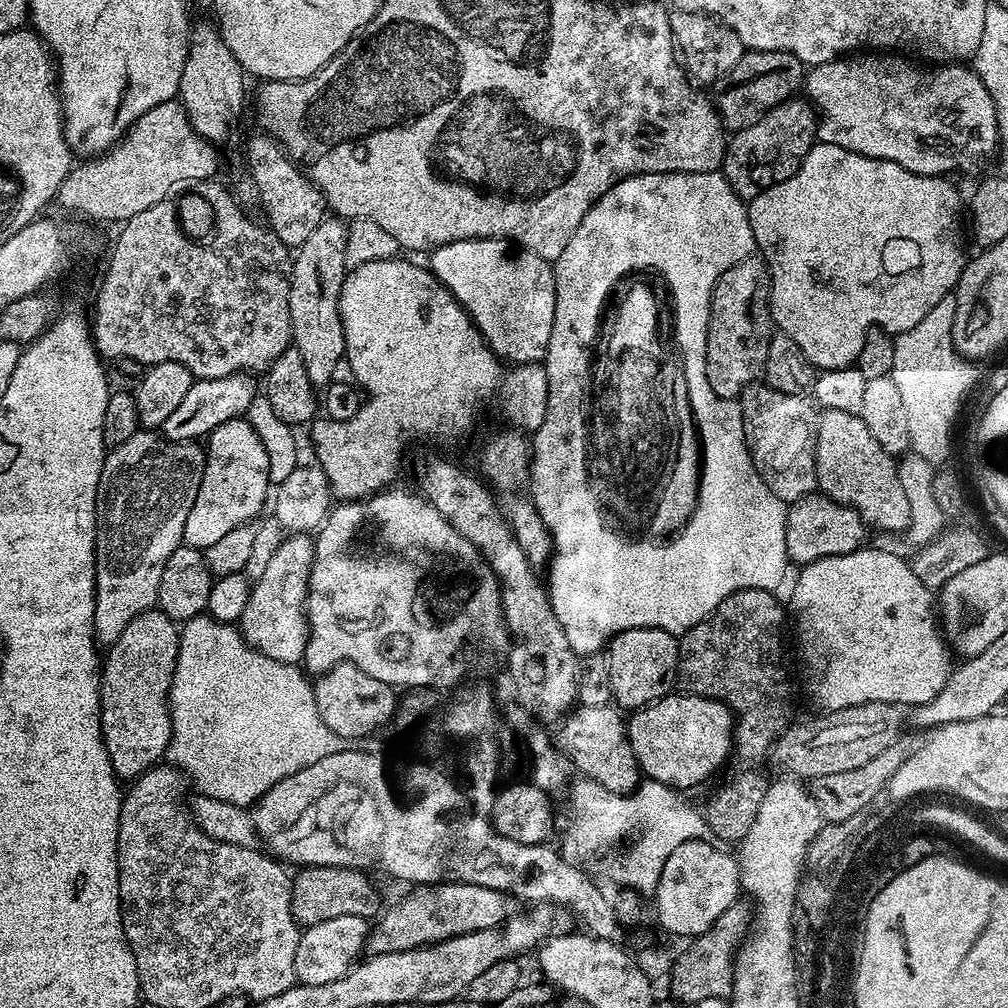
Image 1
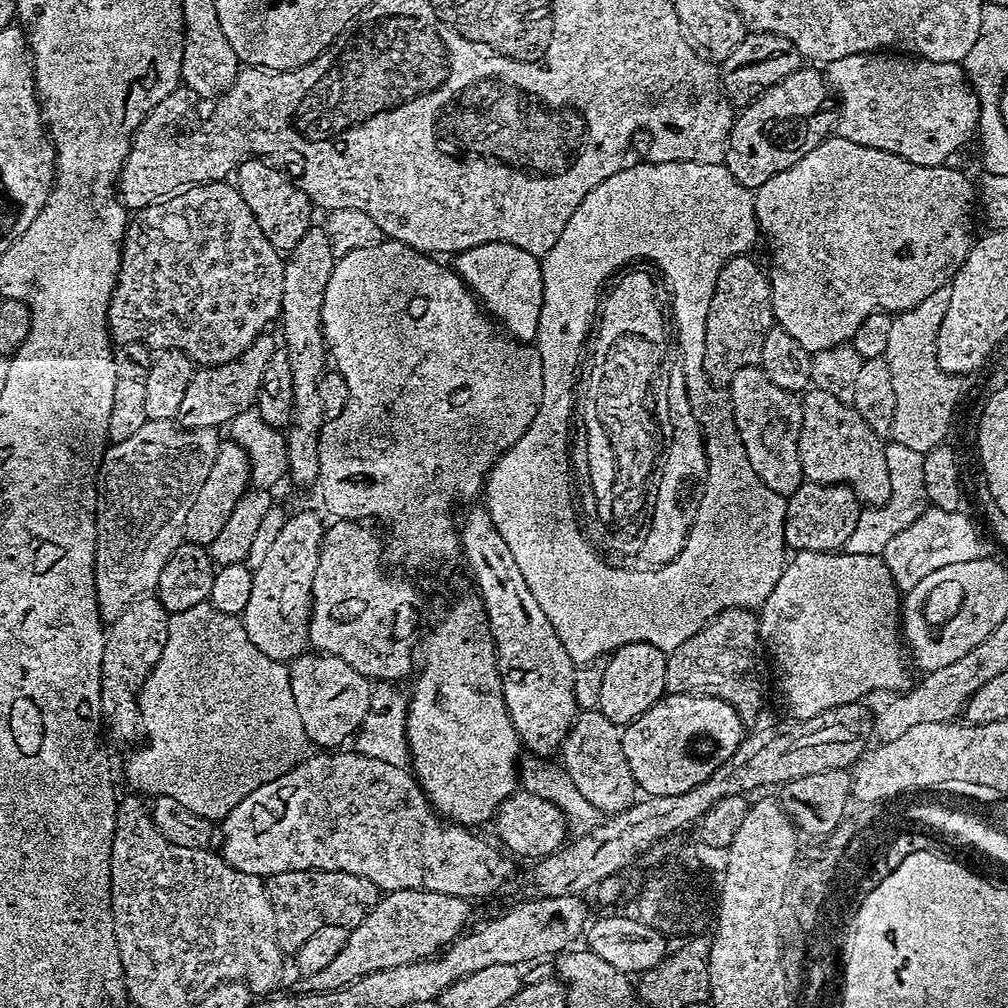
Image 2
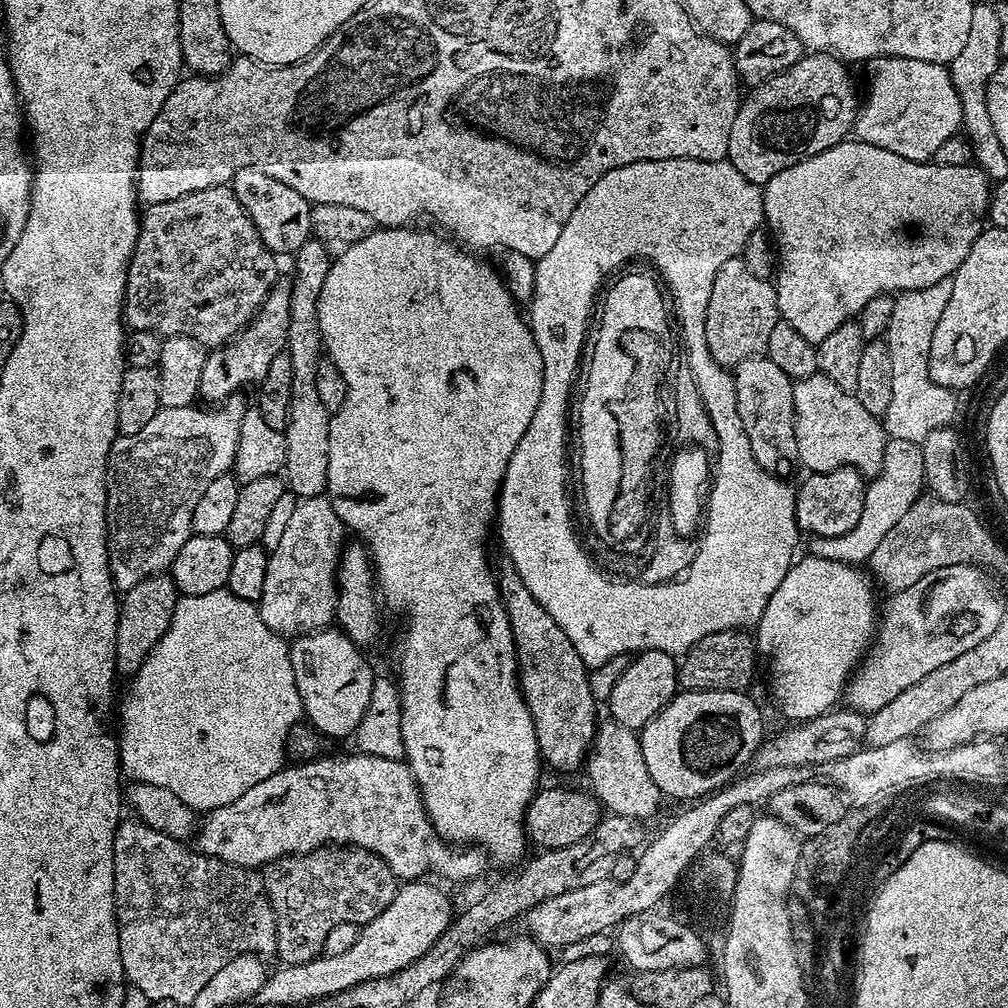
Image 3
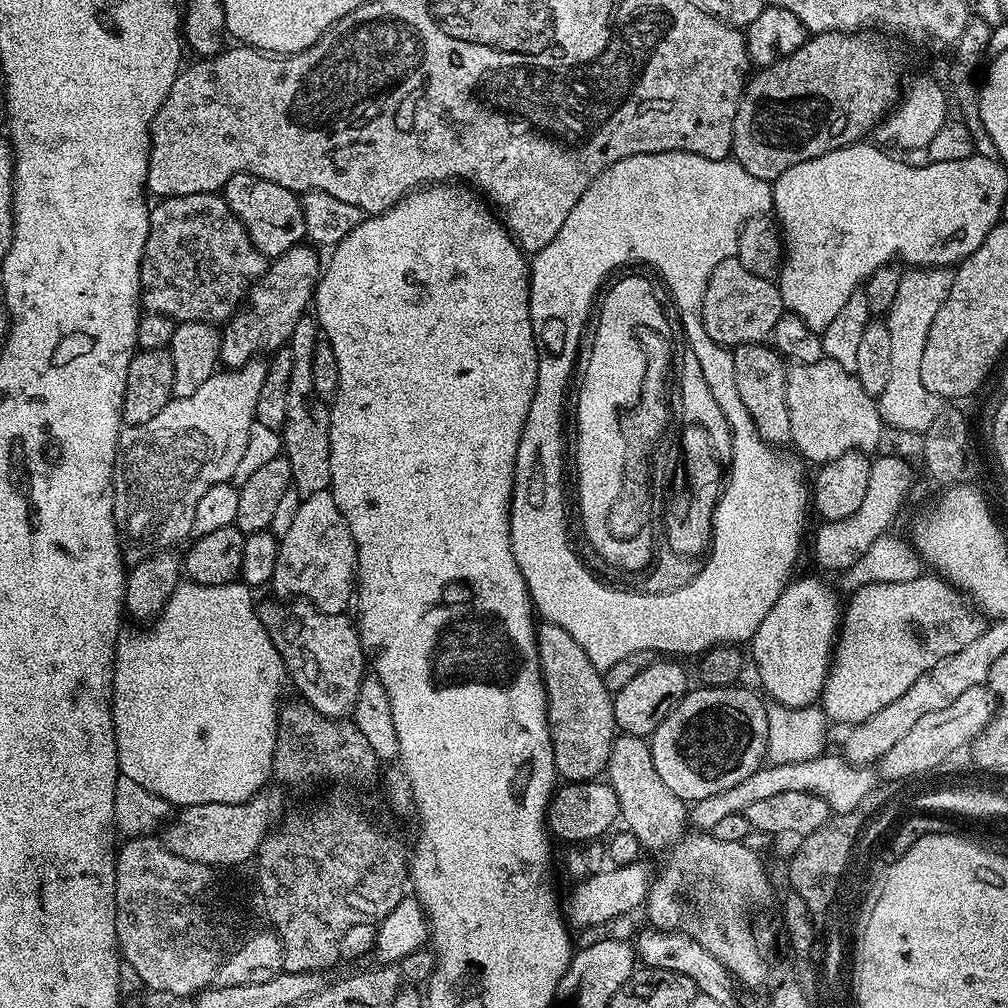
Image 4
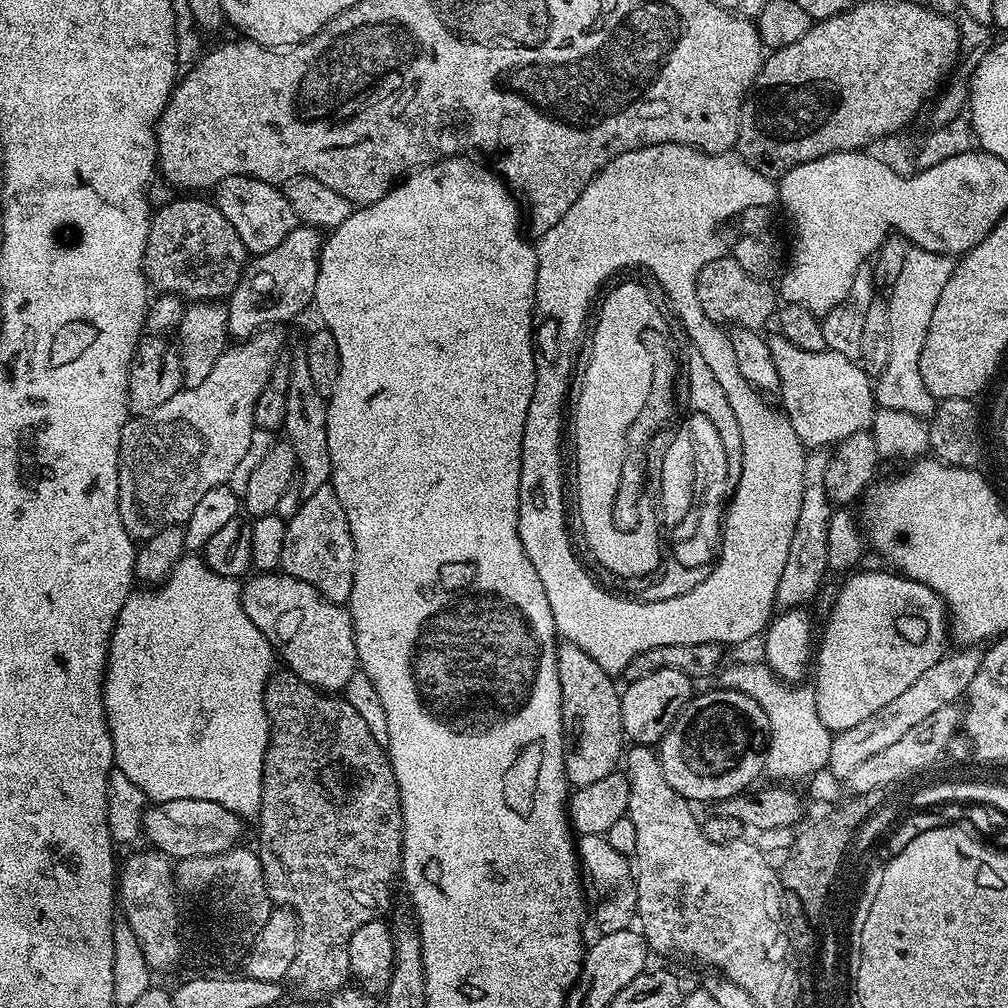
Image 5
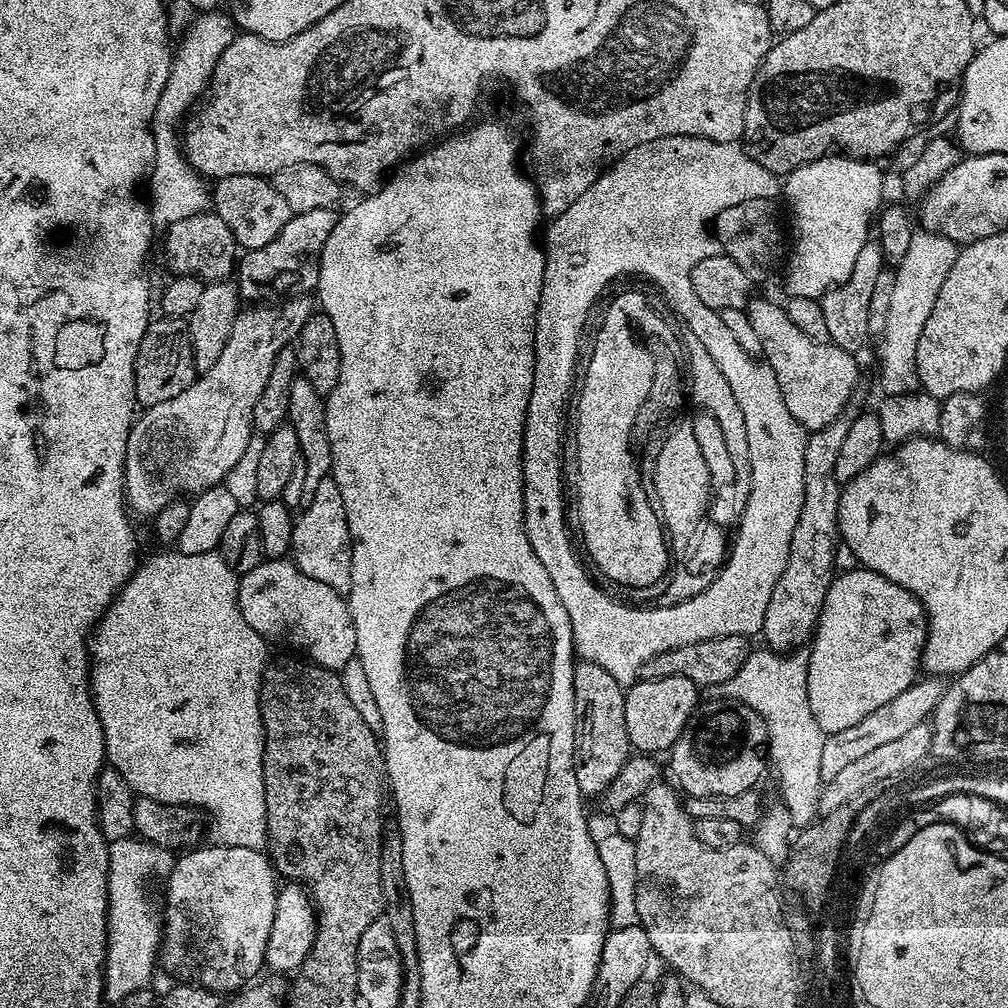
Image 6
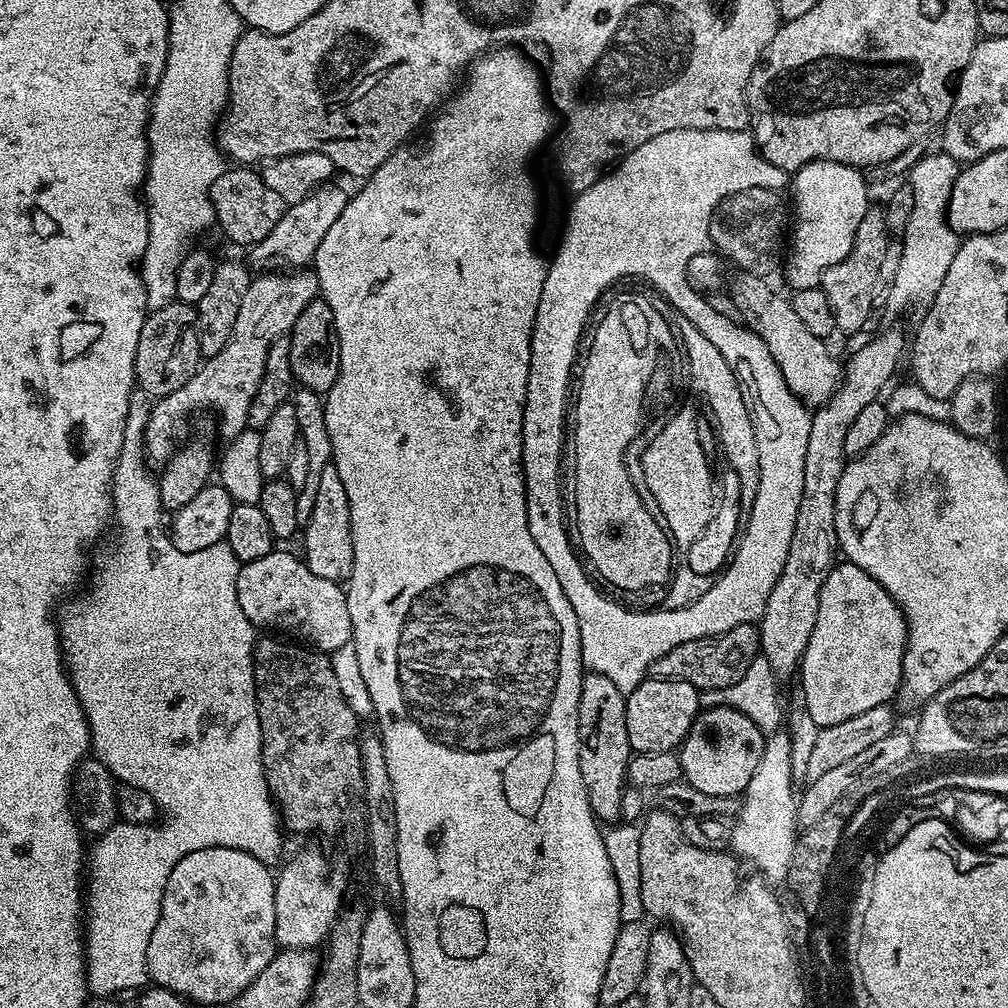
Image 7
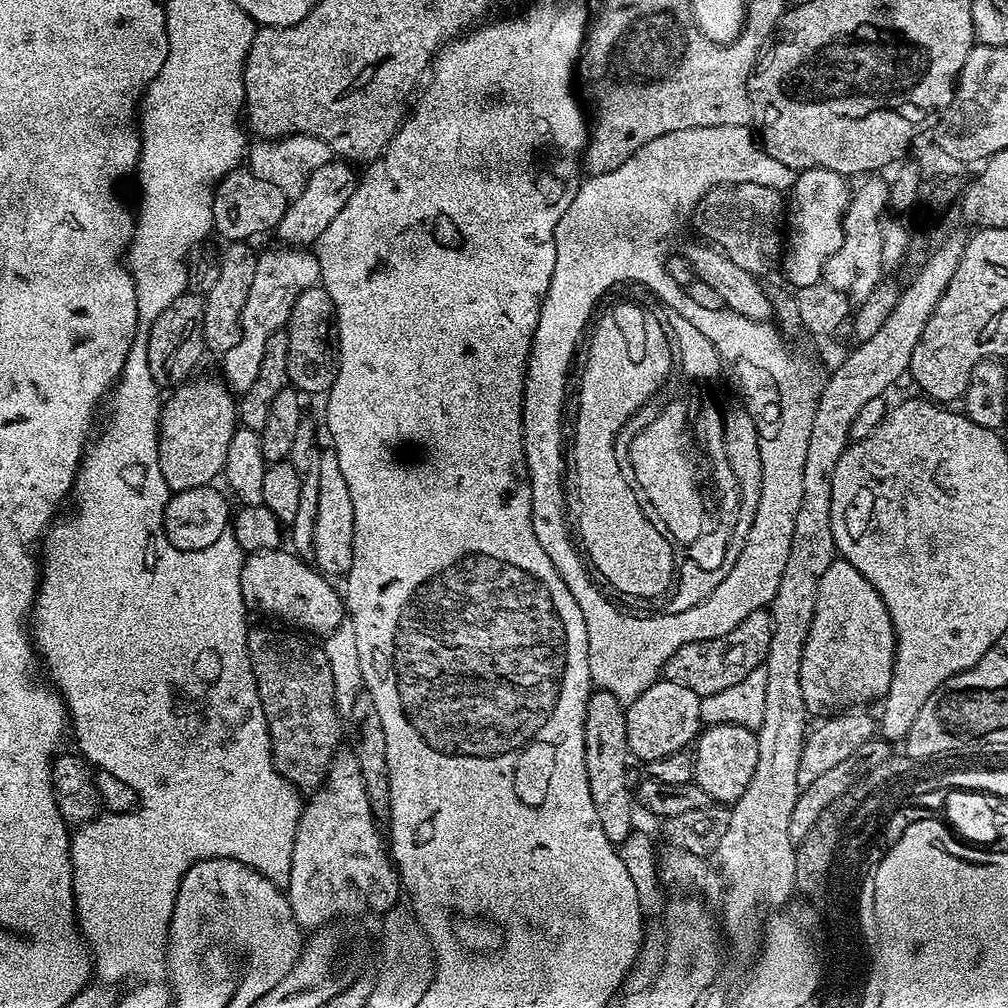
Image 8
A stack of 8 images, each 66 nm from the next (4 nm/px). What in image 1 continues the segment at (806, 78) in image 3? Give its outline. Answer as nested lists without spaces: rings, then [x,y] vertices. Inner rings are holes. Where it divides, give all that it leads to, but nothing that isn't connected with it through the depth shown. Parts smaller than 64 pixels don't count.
[[[796,99],[782,101],[750,126],[731,133],[724,149],[722,171],[733,190],[745,201],[752,201],[772,184],[793,176],[813,144],[817,143],[818,113],[807,99]]]

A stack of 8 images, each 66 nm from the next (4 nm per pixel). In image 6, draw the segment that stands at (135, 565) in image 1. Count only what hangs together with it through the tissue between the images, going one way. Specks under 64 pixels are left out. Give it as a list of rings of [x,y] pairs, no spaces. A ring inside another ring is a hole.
[[[293,294],[283,303],[281,308],[245,307],[237,312],[230,338],[226,338],[226,346],[218,362],[214,362],[210,370],[199,373],[192,385],[178,394],[178,398],[170,398],[170,402],[158,402],[158,406],[153,408],[144,408],[133,419],[132,429],[126,438],[124,494],[127,507],[135,515],[137,512],[140,516],[154,518],[169,503],[183,497],[183,492],[199,494],[208,488],[215,488],[226,478],[226,474],[230,474],[230,470],[234,470],[235,463],[238,458],[242,458],[254,435],[254,402],[258,402],[270,379],[270,370],[274,370],[274,358],[278,358],[280,351],[295,341],[304,323],[314,315],[314,300],[311,295]]]

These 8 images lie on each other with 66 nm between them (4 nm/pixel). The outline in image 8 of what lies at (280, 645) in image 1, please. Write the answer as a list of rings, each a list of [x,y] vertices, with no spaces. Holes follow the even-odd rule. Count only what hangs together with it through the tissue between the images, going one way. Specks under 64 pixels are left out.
[[[331,450],[319,453],[314,471],[318,474],[318,518],[314,518],[314,546],[311,557],[319,571],[329,578],[347,577],[354,562],[354,501],[350,498],[350,486],[338,466],[338,454]]]

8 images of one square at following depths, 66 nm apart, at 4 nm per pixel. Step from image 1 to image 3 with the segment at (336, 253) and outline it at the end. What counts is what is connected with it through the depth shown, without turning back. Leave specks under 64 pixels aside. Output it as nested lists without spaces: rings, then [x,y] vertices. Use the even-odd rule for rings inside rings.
[[[309,238],[294,254],[296,273],[290,279],[290,330],[288,331],[288,347],[290,366],[294,370],[294,378],[290,382],[290,414],[284,427],[284,441],[286,442],[286,462],[282,472],[286,477],[287,491],[297,498],[325,495],[328,487],[328,467],[330,466],[330,413],[318,395],[314,382],[314,374],[318,372],[318,362],[322,358],[322,341],[318,326],[318,294],[322,290],[322,282],[326,282],[326,274],[330,270],[332,260],[328,248],[321,240]]]

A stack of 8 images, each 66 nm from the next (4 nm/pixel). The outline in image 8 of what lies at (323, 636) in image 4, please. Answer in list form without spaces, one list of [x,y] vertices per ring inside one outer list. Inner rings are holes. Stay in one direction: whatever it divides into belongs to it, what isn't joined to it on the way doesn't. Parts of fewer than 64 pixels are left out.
[[[275,548],[247,553],[240,581],[242,598],[249,609],[257,608],[268,616],[281,616],[286,623],[293,624],[288,625],[293,629],[327,634],[346,619],[346,604],[341,593],[340,596],[336,593],[332,585],[335,583],[291,550]]]

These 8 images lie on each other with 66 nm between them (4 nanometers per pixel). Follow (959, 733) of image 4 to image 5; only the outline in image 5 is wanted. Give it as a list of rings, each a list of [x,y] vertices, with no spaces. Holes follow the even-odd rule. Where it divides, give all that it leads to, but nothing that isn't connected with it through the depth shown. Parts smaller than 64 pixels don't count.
[[[957,707],[943,708],[937,710],[935,714],[930,714],[923,722],[918,722],[918,726],[912,727],[894,746],[889,746],[887,750],[881,750],[878,754],[866,758],[846,778],[846,788],[851,795],[866,794],[866,790],[891,789],[891,784],[904,782],[908,775],[923,773],[923,768],[928,768],[944,751],[948,748],[948,743],[952,740],[956,728],[961,727],[962,714]]]

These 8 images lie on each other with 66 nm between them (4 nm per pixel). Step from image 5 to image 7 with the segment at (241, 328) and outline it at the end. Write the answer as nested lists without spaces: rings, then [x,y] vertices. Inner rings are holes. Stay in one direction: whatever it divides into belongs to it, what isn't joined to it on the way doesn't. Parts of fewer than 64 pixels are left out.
[[[332,182],[321,184],[311,196],[302,198],[302,202],[287,205],[278,226],[274,226],[274,230],[270,230],[266,238],[262,238],[247,249],[247,263],[252,266],[255,264],[311,265],[315,261],[318,246],[322,246],[322,238],[326,238],[330,226],[334,226],[338,214],[346,210],[350,199],[349,193],[344,193],[334,185],[335,183]]]

